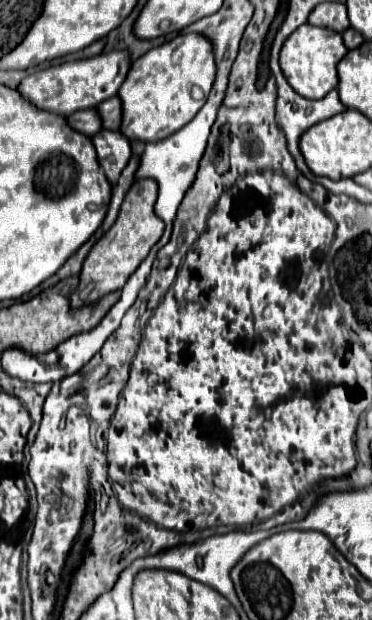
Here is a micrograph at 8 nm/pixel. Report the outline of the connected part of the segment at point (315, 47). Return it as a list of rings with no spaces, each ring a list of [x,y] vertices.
[[[310,23],[298,27],[284,43],[280,53],[280,67],[290,83],[290,87],[306,99],[322,99],[328,91],[338,85],[338,63],[346,57],[346,45],[340,33],[332,29],[318,29]]]

